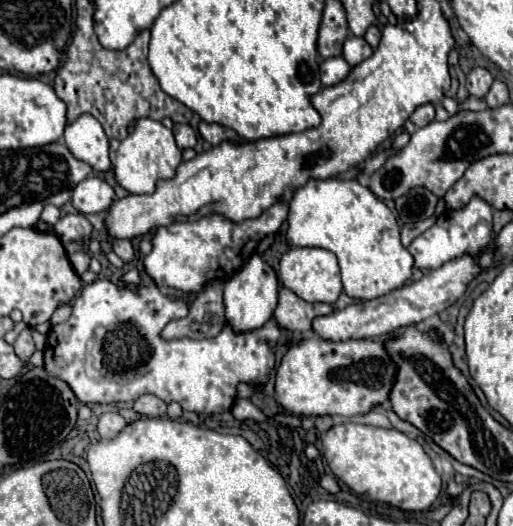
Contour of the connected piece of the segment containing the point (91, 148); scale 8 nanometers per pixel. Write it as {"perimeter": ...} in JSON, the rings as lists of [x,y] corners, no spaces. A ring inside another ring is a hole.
{"perimeter":[[[84,113],[74,123],[66,125],[64,139],[66,139],[66,147],[70,149],[70,153],[76,159],[92,165],[94,171],[110,169],[108,137],[100,121],[94,119],[90,113]]]}

